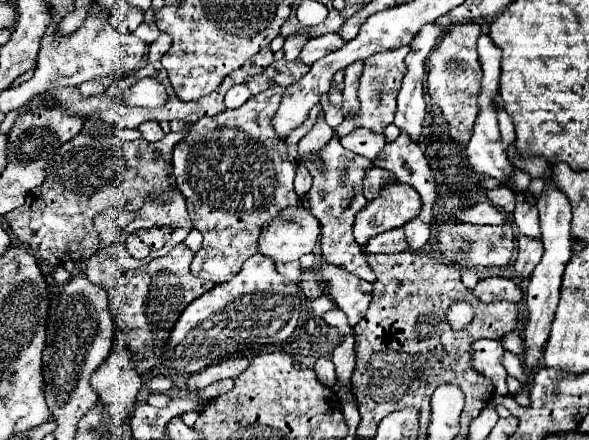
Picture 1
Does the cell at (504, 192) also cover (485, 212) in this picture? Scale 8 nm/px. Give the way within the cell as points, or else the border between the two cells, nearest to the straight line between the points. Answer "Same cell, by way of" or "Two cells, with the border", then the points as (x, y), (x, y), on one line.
Two cells, with the border (489, 201), (494, 206), (497, 206), (498, 208), (504, 210), (504, 212), (506, 212), (506, 214), (510, 216)

